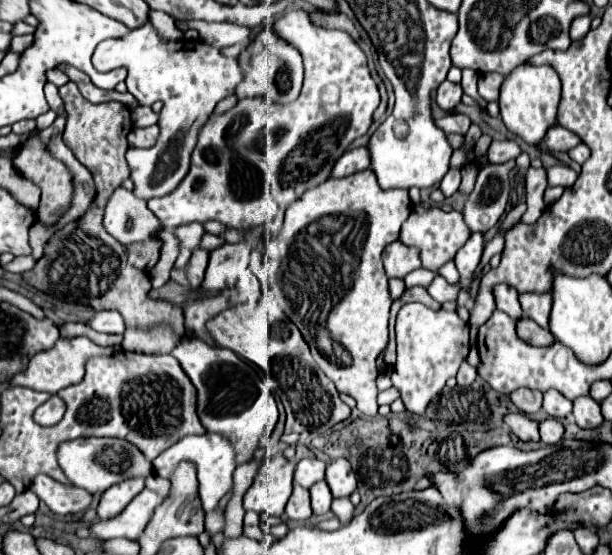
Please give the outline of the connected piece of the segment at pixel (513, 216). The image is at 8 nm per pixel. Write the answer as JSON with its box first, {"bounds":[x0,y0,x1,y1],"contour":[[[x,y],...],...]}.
{"bounds":[499,203,526,233],"contour":[[[520,203],[517,206],[513,207],[506,215],[502,223],[499,225],[499,232],[506,233],[512,226],[521,220],[521,217],[526,212],[526,210],[526,203]]]}

